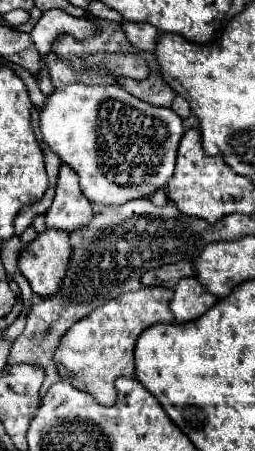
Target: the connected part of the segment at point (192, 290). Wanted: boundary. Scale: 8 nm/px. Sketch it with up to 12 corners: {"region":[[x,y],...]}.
{"region":[[196,277],[174,287],[170,311],[178,323],[204,315],[218,299]]}

